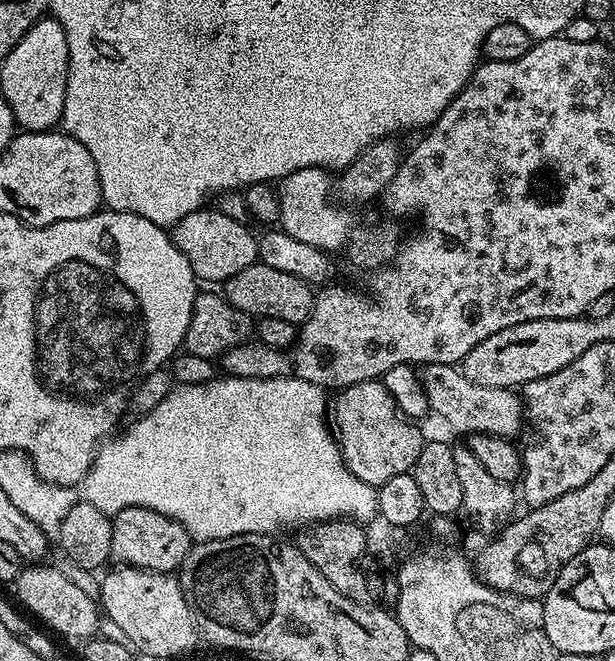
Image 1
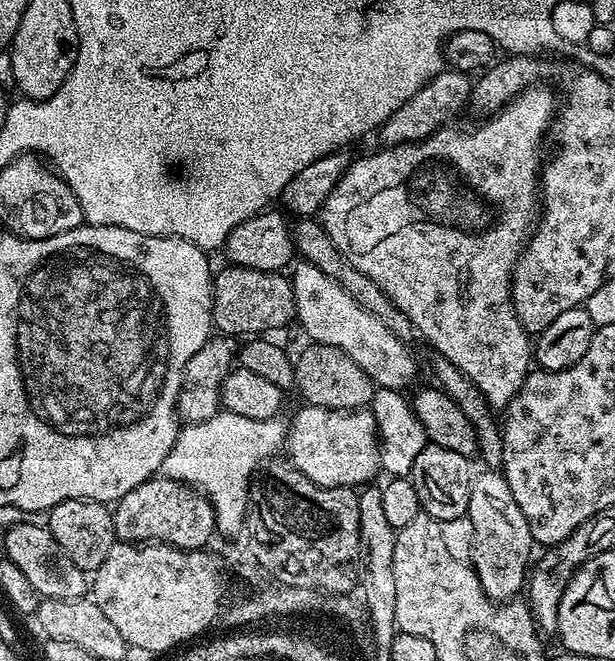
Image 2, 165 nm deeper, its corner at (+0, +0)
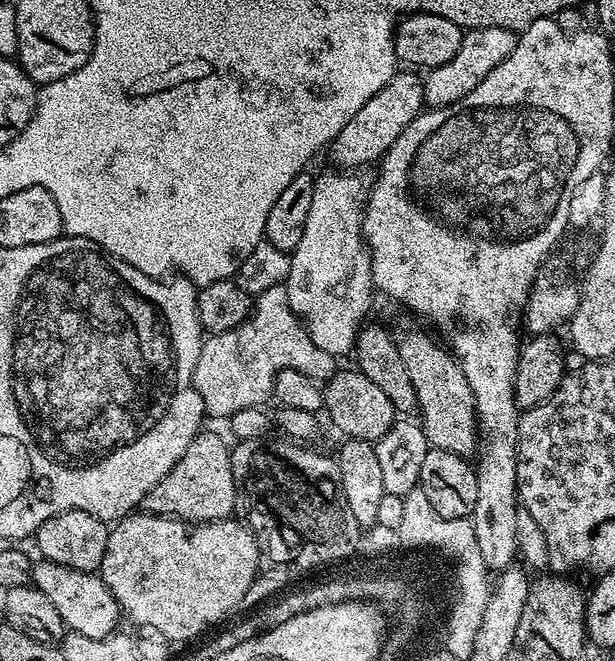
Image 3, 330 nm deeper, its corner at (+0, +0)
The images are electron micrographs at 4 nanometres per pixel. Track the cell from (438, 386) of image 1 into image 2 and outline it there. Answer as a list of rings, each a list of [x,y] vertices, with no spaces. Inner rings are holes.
[[[297,263],[291,269],[290,279],[296,320],[304,327],[309,341],[341,348],[362,368],[376,388],[408,390],[416,376],[416,360],[403,339],[396,337],[369,310],[358,306],[338,282],[328,278],[317,266]]]

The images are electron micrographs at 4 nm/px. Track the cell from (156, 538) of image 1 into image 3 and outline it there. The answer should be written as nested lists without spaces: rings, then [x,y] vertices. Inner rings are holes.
[[[201,430],[186,446],[186,454],[144,495],[143,507],[153,516],[170,516],[189,525],[212,524],[215,520],[226,520],[233,515],[232,507],[238,504],[238,485],[232,473],[232,454],[229,441],[224,441],[216,432]]]

